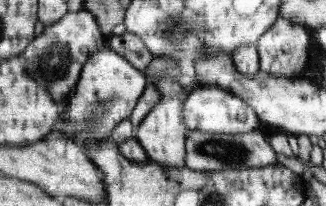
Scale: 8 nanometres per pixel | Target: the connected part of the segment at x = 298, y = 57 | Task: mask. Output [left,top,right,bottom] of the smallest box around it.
[257,16,309,78]

